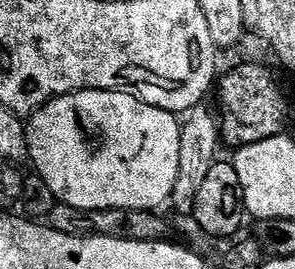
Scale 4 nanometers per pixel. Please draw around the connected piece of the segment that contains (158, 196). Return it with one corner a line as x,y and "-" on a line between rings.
83,90
72,92
66,96
56,96
48,100
43,107
32,113
27,120
27,139
29,141
28,159
33,159
32,171
51,186
51,194
62,204
75,206
79,210
107,210
108,208
122,208
123,210
160,209
160,204
169,204
175,190
175,178
179,178
179,120
174,113
151,106
143,102
139,96
130,92
108,92
107,90

